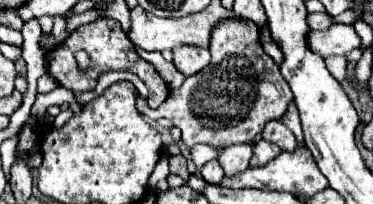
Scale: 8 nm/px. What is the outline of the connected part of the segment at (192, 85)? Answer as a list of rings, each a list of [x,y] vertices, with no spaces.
[[[221,21],[211,33],[211,63],[185,79],[179,89],[173,89],[159,109],[147,107],[143,115],[149,119],[165,117],[173,121],[175,127],[181,129],[181,141],[187,147],[203,143],[219,149],[251,141],[263,131],[267,121],[281,119],[287,105],[293,101],[289,85],[285,85],[275,61],[263,51],[257,33],[259,29],[253,21]]]

